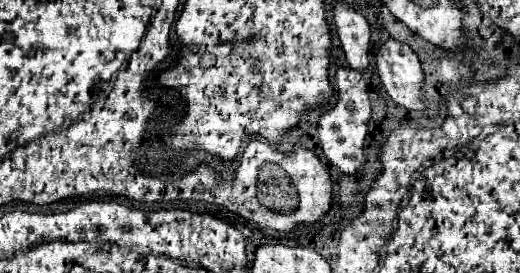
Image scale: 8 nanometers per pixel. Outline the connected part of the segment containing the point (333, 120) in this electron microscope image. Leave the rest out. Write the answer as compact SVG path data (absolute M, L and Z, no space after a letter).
M338 69L336 73L338 89L340 89L340 101L324 109L320 121L318 121L318 139L320 147L326 155L326 159L336 165L344 175L356 175L362 165L366 163L364 155L364 143L368 135L368 121L370 121L370 99L366 93L366 83L362 79L360 71L352 69Z

